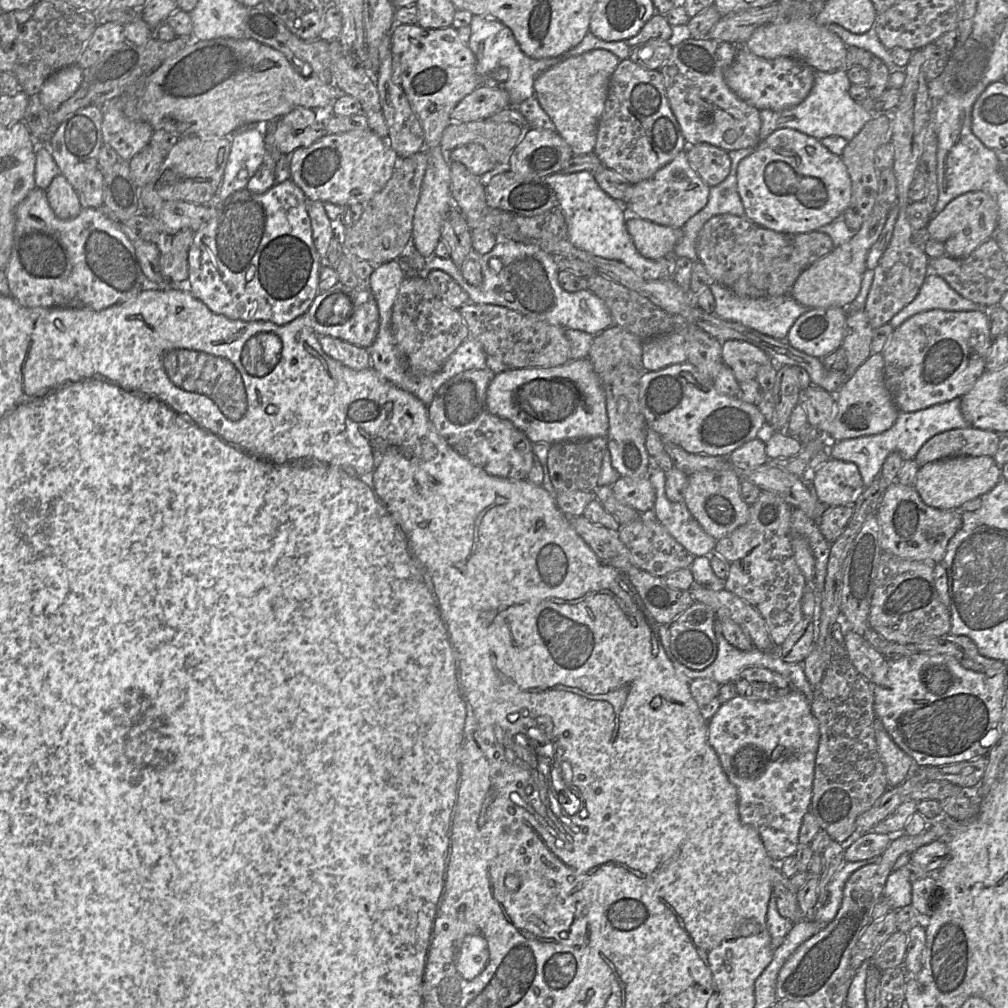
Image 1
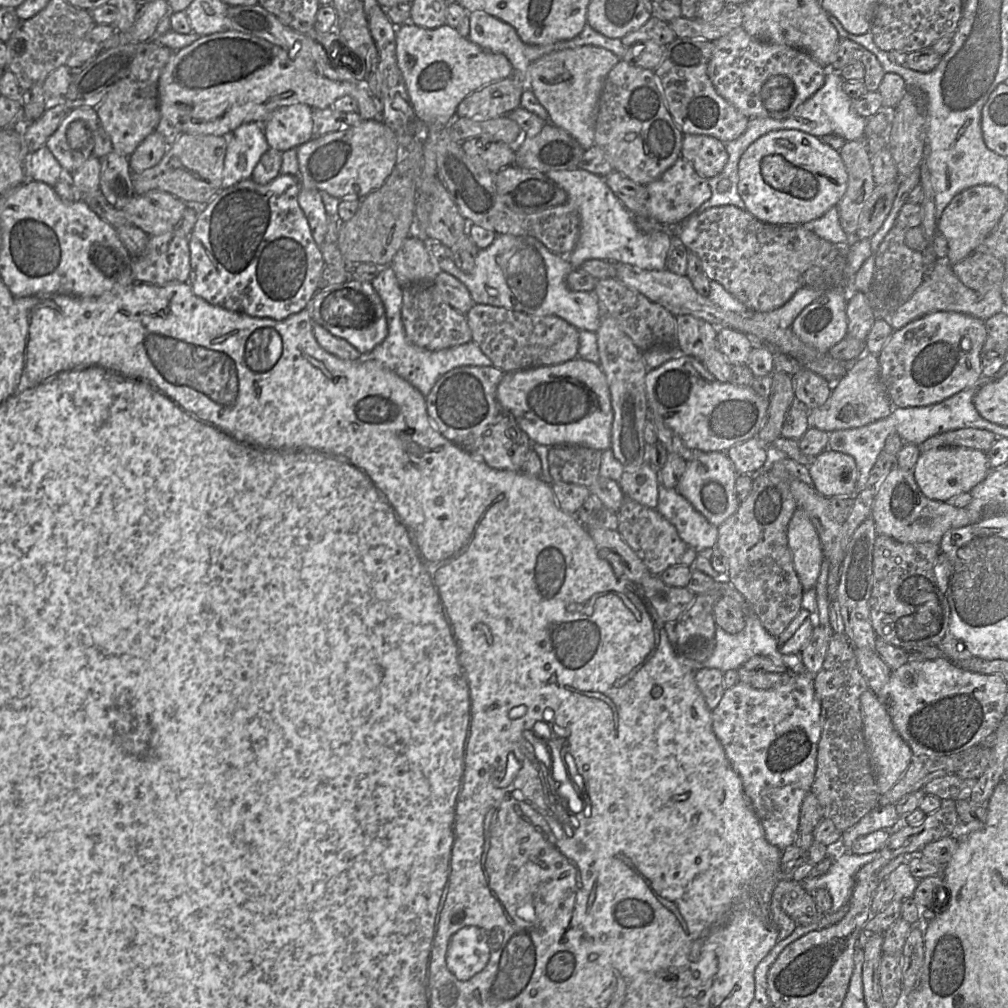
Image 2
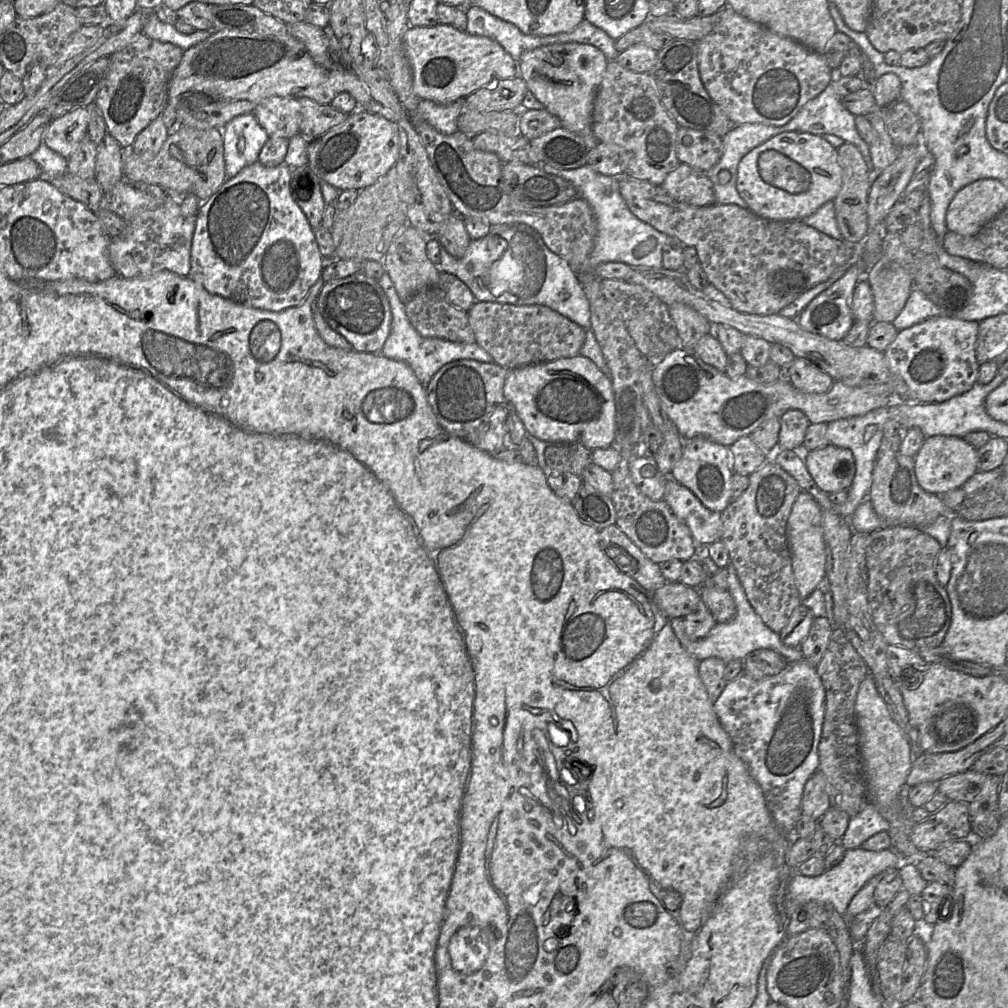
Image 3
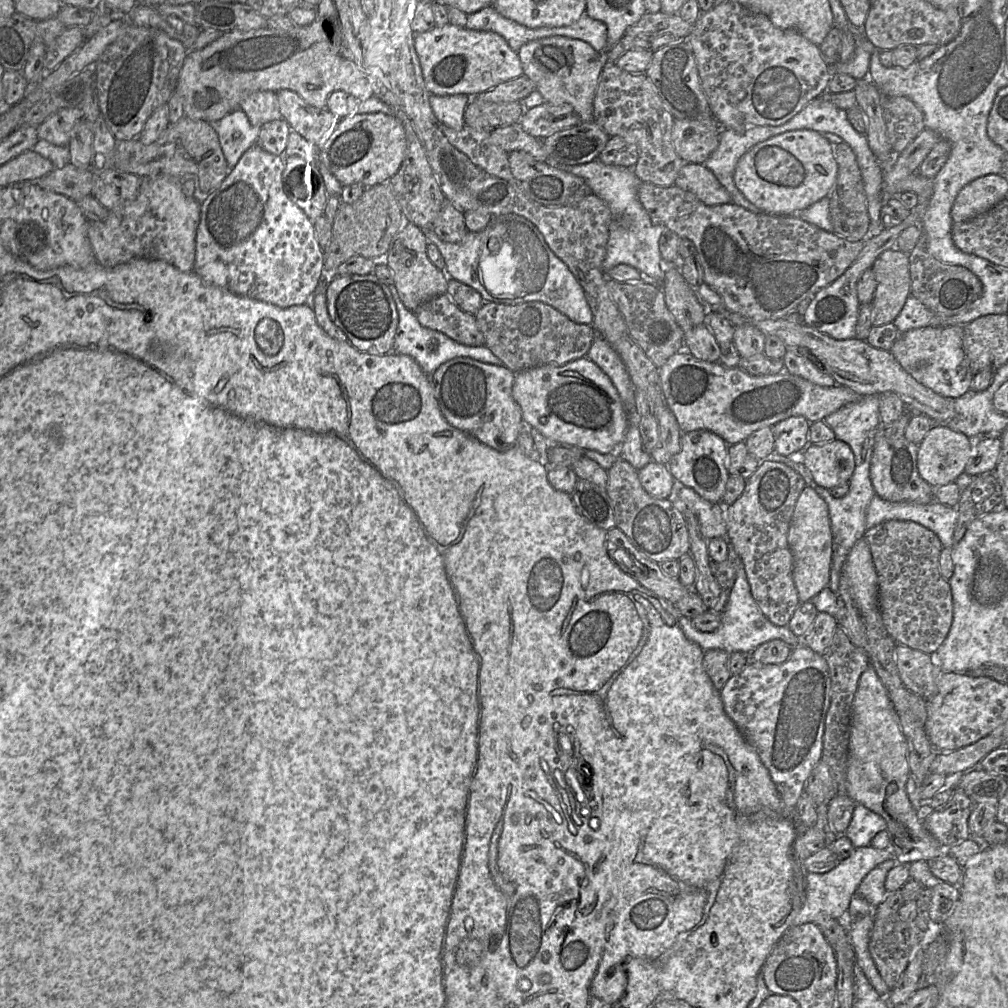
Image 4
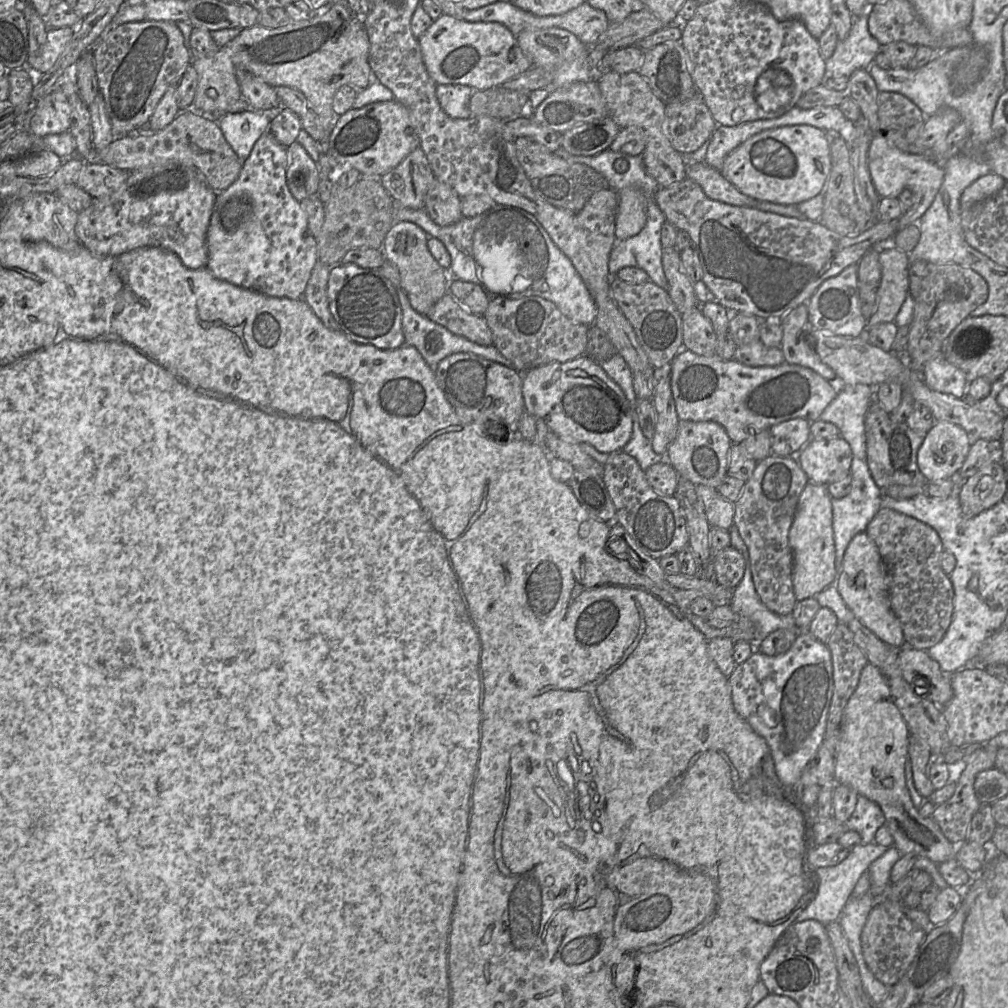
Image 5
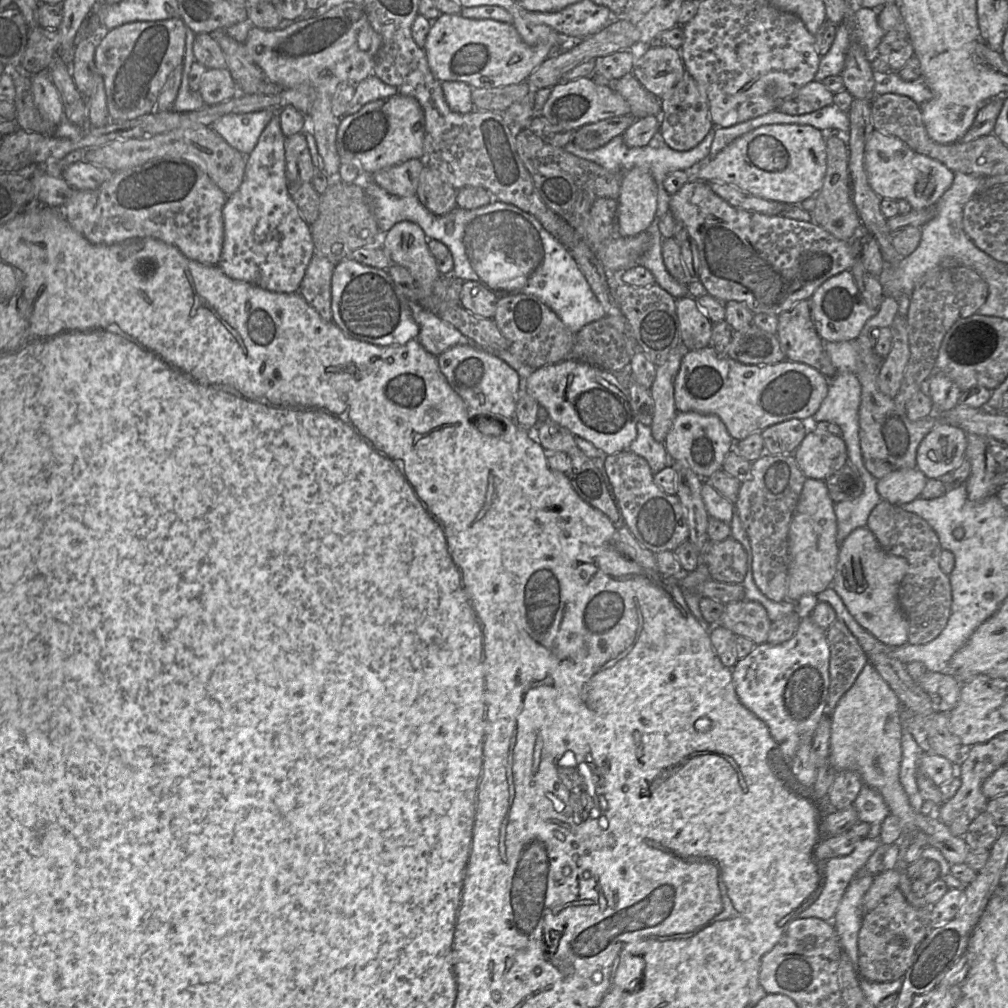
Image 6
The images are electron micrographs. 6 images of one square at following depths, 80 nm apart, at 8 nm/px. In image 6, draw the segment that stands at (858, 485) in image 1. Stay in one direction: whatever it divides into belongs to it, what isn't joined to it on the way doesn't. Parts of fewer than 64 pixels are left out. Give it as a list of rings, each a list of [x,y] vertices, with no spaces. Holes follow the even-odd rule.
[[[827,432],[807,433],[793,456],[808,479],[823,481],[848,462],[843,438]]]

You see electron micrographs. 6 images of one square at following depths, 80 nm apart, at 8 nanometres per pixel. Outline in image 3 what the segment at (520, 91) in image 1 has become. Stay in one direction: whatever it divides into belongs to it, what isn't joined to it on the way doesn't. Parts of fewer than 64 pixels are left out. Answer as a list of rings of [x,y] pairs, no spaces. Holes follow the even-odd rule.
[[[475,6],[468,7],[467,17],[466,32],[497,41],[518,63],[528,51],[574,38],[562,37],[562,35],[538,36],[525,34],[511,22],[502,20]]]

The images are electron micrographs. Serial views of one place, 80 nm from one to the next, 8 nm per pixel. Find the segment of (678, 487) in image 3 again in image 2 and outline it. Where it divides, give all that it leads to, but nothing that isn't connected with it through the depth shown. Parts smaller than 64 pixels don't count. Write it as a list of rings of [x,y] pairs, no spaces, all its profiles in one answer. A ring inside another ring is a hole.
[[[658,472],[656,510],[673,526],[679,537],[696,552],[716,547],[718,527],[711,524],[674,488],[666,488]]]

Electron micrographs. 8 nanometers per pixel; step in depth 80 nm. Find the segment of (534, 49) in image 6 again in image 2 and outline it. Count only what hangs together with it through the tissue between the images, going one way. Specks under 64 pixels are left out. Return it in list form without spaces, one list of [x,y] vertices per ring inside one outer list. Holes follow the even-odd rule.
[[[413,22],[400,25],[396,31],[396,59],[416,116],[427,126],[422,177],[436,177],[439,134],[456,116],[460,102],[488,84],[512,77],[513,66],[505,55],[481,48],[447,24],[434,29]]]

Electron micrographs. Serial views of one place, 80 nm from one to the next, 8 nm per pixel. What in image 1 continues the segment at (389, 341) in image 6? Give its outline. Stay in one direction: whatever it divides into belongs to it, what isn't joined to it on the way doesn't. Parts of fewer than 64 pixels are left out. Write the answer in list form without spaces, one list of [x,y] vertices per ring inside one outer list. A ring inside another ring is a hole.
[[[366,283],[356,288],[337,285],[328,291],[319,292],[307,313],[311,326],[318,336],[331,336],[368,349],[378,333],[378,306]]]

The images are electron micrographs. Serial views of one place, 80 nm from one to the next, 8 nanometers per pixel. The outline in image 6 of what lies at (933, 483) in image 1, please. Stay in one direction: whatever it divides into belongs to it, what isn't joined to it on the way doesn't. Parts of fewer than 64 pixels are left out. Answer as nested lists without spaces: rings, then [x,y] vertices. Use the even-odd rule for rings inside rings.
[[[949,423],[937,424],[920,442],[916,467],[927,479],[952,473],[965,458],[967,433]]]

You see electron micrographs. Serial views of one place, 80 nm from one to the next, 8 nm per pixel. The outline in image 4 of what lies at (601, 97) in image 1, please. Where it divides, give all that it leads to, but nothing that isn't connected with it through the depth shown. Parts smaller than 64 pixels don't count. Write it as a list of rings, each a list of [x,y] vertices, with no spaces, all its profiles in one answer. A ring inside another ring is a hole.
[[[565,36],[530,41],[518,53],[523,74],[535,83],[536,90],[548,103],[569,104],[581,119],[581,123],[594,121],[594,98],[605,64],[605,54],[603,56],[585,41]]]

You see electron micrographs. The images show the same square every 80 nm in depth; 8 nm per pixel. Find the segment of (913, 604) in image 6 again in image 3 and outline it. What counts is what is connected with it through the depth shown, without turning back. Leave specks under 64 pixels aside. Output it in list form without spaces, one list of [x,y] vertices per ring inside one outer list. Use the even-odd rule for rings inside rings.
[[[911,525],[887,526],[869,533],[869,542],[867,546],[868,602],[874,623],[888,644],[904,647],[915,652],[942,645],[951,623],[952,608],[946,586],[941,585],[936,576],[936,558],[941,548],[942,547],[935,538]]]

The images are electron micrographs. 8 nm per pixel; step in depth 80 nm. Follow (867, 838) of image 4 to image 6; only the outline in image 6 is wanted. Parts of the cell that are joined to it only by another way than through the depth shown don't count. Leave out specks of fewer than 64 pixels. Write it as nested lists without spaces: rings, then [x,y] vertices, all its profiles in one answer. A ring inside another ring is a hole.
[[[863,785],[856,800],[853,803],[859,822],[870,825],[869,839],[879,839],[883,821],[890,814],[883,796],[874,788]]]

